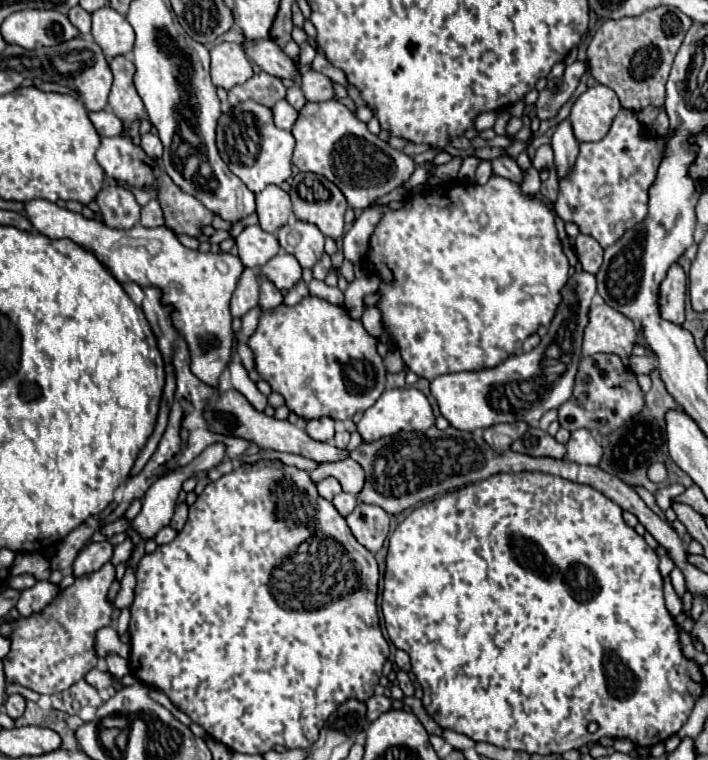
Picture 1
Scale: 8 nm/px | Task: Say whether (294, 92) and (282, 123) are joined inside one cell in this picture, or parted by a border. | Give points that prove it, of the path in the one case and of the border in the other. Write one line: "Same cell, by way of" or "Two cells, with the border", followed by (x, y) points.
Two cells, with the border (285, 99), (298, 112)

